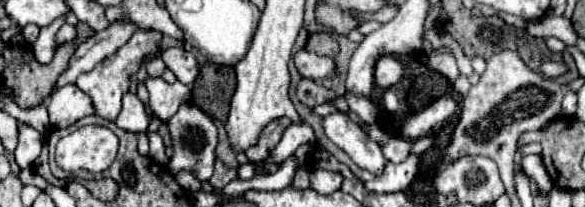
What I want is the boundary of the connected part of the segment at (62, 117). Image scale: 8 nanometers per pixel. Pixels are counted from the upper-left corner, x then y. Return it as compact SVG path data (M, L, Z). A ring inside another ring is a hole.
M66 85L50 95L48 113L52 127L68 127L86 115L94 115L94 105L76 85Z

